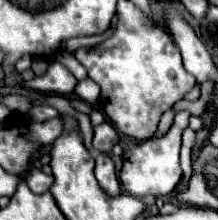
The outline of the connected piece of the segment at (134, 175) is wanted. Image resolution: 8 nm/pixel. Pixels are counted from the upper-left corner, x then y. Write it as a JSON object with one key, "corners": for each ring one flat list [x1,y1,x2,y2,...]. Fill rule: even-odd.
{"corners":[[179,112,175,116,173,126,167,134,159,138,149,138,143,144,137,144,131,150,123,152,123,188,133,196,165,196,173,192,177,182,181,180,179,166,179,150,181,150,181,134,189,126,189,112]]}

